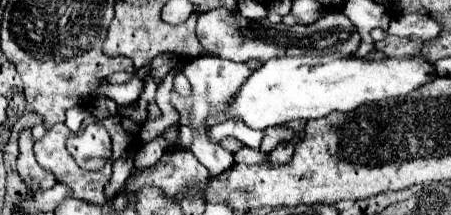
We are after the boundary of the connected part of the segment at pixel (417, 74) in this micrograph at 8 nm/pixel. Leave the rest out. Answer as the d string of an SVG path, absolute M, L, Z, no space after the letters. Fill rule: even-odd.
M341 53L319 57L279 57L263 63L231 97L225 111L211 111L205 125L219 125L227 119L243 121L251 129L267 129L285 121L307 121L325 117L331 111L353 111L369 101L407 95L435 77L431 63L423 59L381 59L365 61Z

